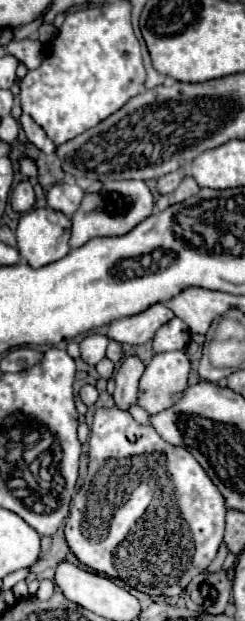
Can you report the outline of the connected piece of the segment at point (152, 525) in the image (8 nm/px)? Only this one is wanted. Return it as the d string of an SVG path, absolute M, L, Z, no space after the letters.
M99 408L95 412L93 418L93 426L91 426L91 438L89 438L89 472L87 478L81 486L81 490L75 494L73 504L71 504L71 512L65 524L65 538L69 548L73 550L73 554L89 568L93 568L99 574L107 574L113 578L123 580L127 586L149 594L149 596L181 596L181 592L187 588L187 584L197 576L203 574L207 570L207 566L213 562L221 540L223 540L223 530L225 530L225 504L221 500L221 494L217 492L217 488L213 486L213 482L209 480L209 476L205 476L205 470L197 464L197 460L183 448L183 446L173 446L169 442L165 442L153 426L141 426L137 424L129 412L121 412L119 408Z

